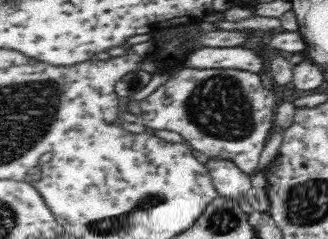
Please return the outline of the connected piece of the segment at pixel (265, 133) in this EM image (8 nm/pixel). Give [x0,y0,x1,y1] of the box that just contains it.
[141,68,278,175]

